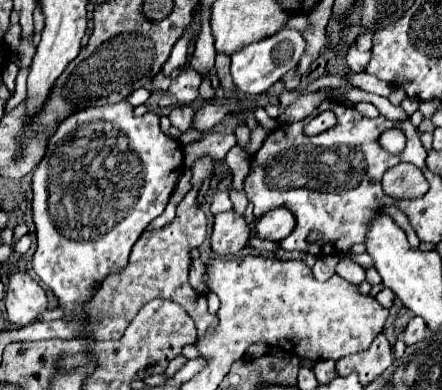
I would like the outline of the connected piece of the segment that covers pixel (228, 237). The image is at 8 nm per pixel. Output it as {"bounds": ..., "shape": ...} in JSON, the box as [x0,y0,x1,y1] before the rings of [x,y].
{"bounds":[211,211,251,255],"shape":[[[235,211],[215,215],[215,225],[211,233],[211,249],[217,255],[235,255],[251,239],[251,229],[247,221]]]}

